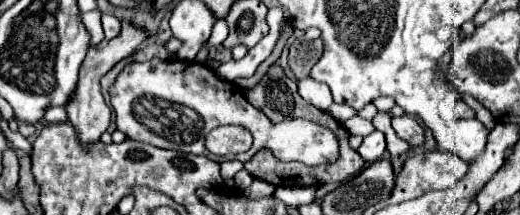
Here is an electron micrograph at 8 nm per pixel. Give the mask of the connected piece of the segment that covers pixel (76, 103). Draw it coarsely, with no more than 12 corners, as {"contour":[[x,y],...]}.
{"contour":[[123,21],[121,35],[89,47],[67,115],[81,141],[109,127],[99,79],[147,33]]}

